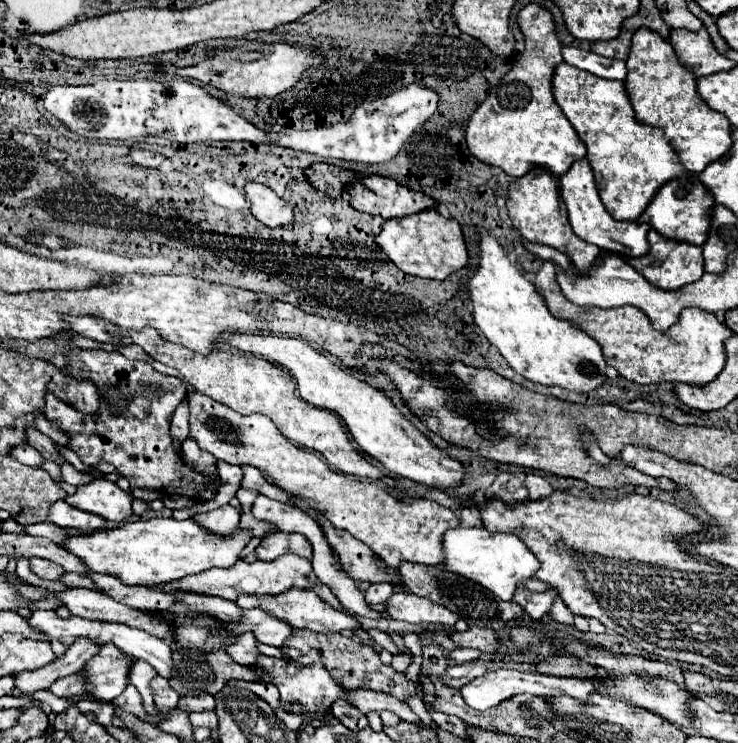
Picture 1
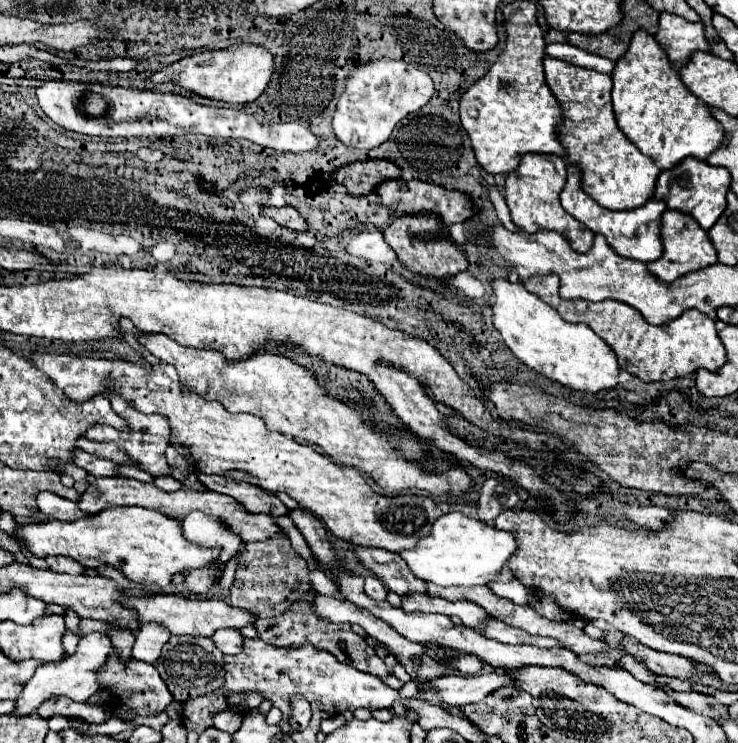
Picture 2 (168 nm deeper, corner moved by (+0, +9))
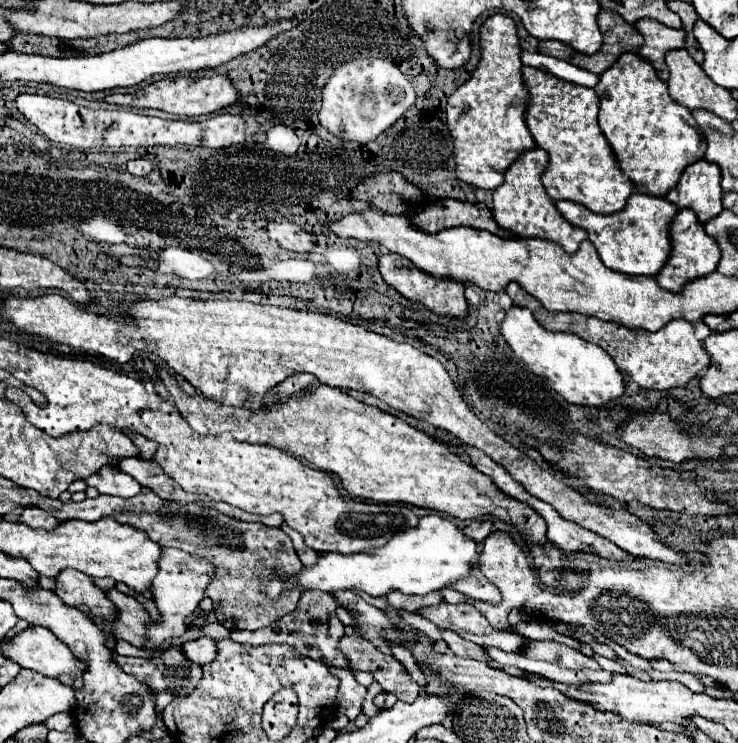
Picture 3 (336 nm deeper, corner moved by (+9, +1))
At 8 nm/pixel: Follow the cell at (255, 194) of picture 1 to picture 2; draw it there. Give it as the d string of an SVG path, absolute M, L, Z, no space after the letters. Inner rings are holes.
M265 206L263 214L269 216L269 218L273 218L281 226L287 226L287 228L293 228L293 230L307 230L305 220L301 218L301 214L293 206L281 206L281 208L277 208L277 206Z

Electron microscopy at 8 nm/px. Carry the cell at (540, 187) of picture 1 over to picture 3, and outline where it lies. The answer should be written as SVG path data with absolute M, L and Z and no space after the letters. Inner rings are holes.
M540 147L534 150L524 152L518 160L514 160L510 164L510 168L506 170L504 176L504 184L498 186L494 190L494 206L492 206L492 214L496 218L496 222L518 234L518 236L536 236L536 238L546 238L552 240L556 244L560 244L568 254L576 252L576 248L580 246L582 240L588 238L584 228L572 226L558 210L554 200L546 194L540 176L544 172L544 168L548 165L549 156L545 150Z

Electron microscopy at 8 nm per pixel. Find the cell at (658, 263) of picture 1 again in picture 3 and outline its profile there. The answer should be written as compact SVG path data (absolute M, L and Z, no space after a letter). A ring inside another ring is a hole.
M688 208L680 210L676 214L676 218L670 226L670 234L672 234L672 256L668 258L666 266L656 276L656 280L662 288L666 288L670 292L682 292L682 288L688 282L692 282L696 278L702 278L702 276L708 276L710 272L716 270L718 260L720 260L720 246L718 246L716 238L706 234L704 224L700 224L700 220Z

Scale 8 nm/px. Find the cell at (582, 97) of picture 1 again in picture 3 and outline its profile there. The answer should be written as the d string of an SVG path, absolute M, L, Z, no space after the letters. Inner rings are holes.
M522 66L522 80L530 92L526 126L536 142L550 156L542 184L552 200L572 200L592 212L612 214L626 206L634 184L620 174L618 162L598 126L598 96L592 88L564 82L548 72Z

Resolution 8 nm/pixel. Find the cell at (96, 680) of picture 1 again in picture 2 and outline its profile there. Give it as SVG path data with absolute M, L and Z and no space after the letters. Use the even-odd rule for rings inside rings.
M93 632L93 634L83 636L75 654L67 656L65 660L61 660L57 664L51 662L51 664L43 664L43 666L37 668L37 672L25 684L21 696L17 698L15 712L19 712L21 716L33 714L51 696L67 696L67 698L71 698L75 702L85 702L91 694L95 694L99 690L99 686L97 686L97 670L101 670L101 666L107 664L111 650L113 650L113 644L105 634Z

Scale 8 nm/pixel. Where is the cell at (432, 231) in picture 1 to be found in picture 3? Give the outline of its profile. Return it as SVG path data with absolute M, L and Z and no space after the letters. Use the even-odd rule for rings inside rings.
M388 254L388 256L380 256L380 264L378 270L382 274L382 278L386 280L386 284L390 284L392 288L396 288L406 300L410 302L418 302L422 306L426 306L428 310L432 310L438 316L448 316L448 318L464 318L470 314L468 310L468 300L464 296L464 286L460 282L454 280L438 280L422 270L418 270L410 260L404 260L398 254Z

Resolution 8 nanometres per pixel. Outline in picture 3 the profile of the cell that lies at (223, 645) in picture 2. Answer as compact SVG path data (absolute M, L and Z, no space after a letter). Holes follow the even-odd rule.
M198 638L198 640L186 642L186 644L182 644L182 650L190 662L196 662L200 666L208 664L216 658L216 646L214 646L212 638Z

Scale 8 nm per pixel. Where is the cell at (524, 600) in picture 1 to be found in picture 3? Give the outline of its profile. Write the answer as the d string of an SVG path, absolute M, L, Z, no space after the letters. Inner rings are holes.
M478 568L472 570L472 574L468 574L468 578L462 578L460 582L454 582L452 584L454 590L474 598L474 600L484 600L484 602L492 602L492 604L498 604L500 602L500 592L496 586L492 586L482 574Z

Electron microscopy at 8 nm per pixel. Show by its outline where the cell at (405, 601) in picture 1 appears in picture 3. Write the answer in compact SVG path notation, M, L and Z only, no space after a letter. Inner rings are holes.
M442 602L436 608L420 610L424 618L434 622L440 628L454 630L462 638L476 642L480 646L496 646L504 652L522 652L528 638L510 632L510 630L496 630L488 624L488 620L472 606L472 604L448 604Z

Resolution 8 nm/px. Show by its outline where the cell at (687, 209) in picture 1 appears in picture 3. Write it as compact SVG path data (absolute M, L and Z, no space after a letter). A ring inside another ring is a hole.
M708 160L690 164L682 172L676 188L666 194L666 200L678 208L692 208L700 222L708 222L722 212L720 168Z

